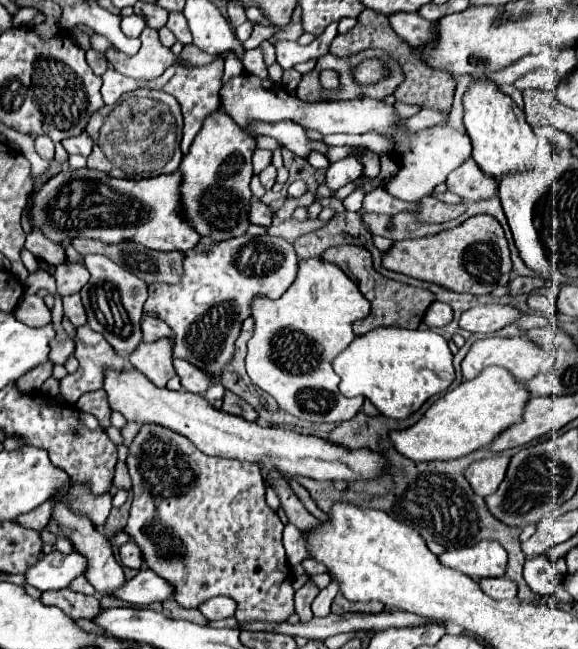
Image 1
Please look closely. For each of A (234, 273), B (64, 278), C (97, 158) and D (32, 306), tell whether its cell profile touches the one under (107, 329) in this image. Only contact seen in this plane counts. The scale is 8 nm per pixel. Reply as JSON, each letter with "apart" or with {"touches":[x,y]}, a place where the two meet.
{"A":{"touches":[146,301]},"B":{"touches":[89,276]},"C":"apart","D":"apart"}

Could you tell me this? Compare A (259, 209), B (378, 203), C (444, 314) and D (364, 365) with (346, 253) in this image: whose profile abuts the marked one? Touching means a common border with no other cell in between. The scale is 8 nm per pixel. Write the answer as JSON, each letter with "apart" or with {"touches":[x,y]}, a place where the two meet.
{"A":"apart","B":"apart","C":{"touches":[427,308]},"D":{"touches":[387,327]}}

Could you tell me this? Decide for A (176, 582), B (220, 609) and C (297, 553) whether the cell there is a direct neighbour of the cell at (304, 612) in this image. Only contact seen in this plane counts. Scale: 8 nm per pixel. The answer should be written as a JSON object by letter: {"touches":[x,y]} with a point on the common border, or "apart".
{"A":{"touches":[293,602]},"B":"apart","C":"apart"}

